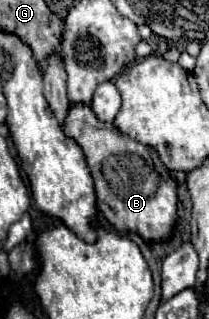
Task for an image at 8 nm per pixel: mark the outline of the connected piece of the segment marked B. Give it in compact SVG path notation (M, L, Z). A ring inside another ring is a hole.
M71 105L69 115L65 119L63 131L67 137L75 139L75 143L83 149L87 167L91 171L93 183L95 183L95 195L97 195L97 207L105 215L105 219L115 227L119 233L137 233L141 239L149 241L169 241L179 217L177 217L177 183L169 175L167 167L161 163L157 151L153 147L147 147L143 143L137 143L135 139L123 135L113 123L103 123L95 117L91 107L87 105Z

